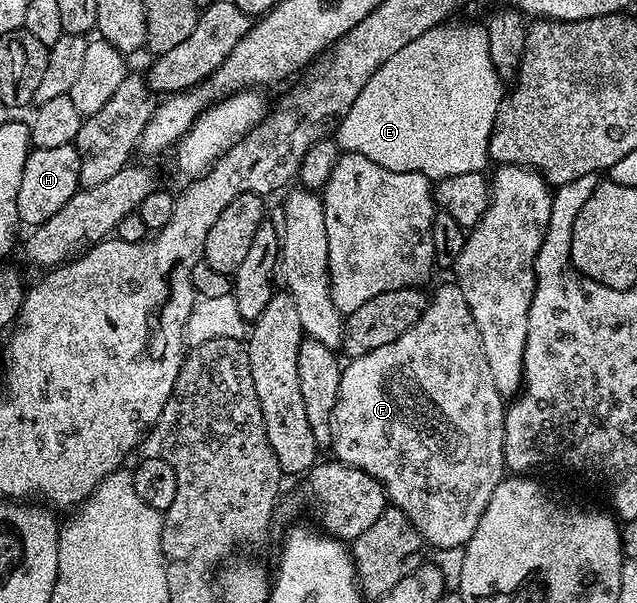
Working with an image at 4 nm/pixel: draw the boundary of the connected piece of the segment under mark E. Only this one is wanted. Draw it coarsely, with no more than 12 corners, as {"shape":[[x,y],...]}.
{"shape":[[485,26],[392,53],[343,152],[431,181],[482,171],[504,98]]}

